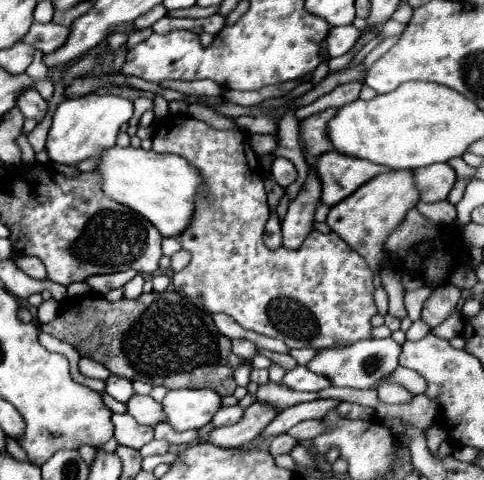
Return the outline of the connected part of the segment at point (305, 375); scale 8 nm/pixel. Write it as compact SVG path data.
M296 366L294 370L288 370L282 378L282 386L298 392L318 392L322 388L328 388L330 382L324 376L312 374L306 366Z

